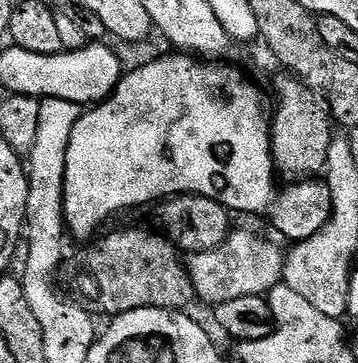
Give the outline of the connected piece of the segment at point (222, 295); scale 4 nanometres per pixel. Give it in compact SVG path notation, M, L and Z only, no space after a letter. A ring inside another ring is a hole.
M235 229L211 250L189 255L188 261L184 269L189 289L198 293L200 301L217 304L253 294L269 295L270 289L279 285L282 279L284 254L272 243L262 238L253 238L246 230Z

